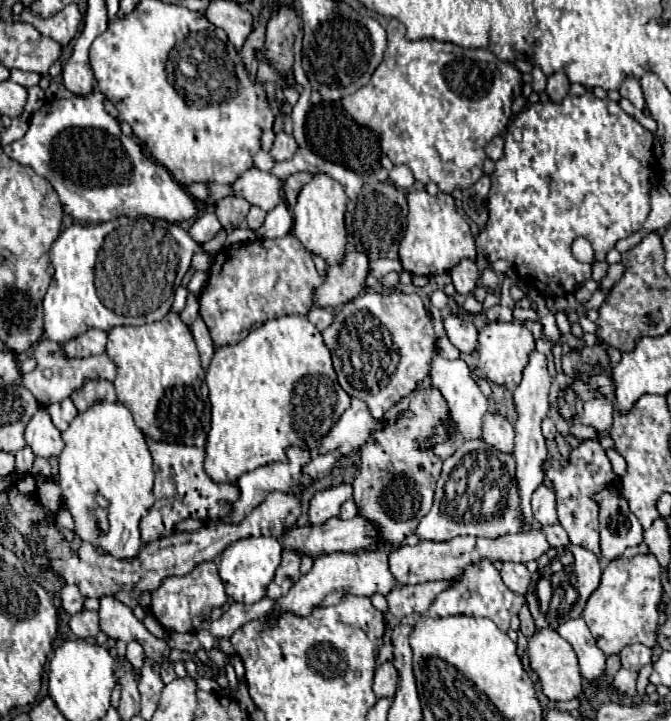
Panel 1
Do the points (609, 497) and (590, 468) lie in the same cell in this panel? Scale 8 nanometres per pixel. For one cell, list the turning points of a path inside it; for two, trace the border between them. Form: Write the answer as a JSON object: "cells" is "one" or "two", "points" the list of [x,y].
{"cells":"two","points":[[604,561],[600,548],[598,507],[597,503],[593,501],[592,496],[609,485],[621,488]]}

